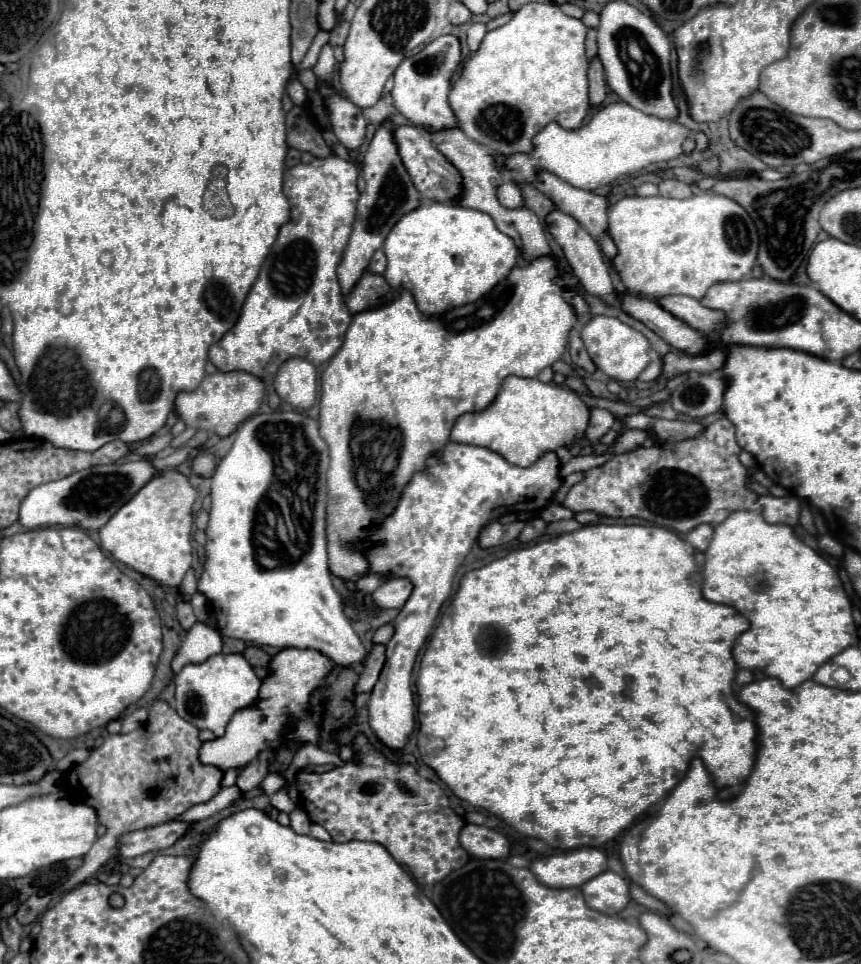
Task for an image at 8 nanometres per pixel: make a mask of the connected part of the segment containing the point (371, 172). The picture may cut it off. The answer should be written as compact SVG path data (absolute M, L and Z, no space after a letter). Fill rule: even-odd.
M384 120L378 126L378 130L374 132L374 136L370 140L370 146L366 150L366 156L364 156L362 178L366 182L366 188L360 194L356 222L352 226L352 234L350 234L348 246L344 250L344 256L342 256L342 260L340 260L338 268L336 268L342 294L350 294L350 290L362 278L362 274L368 268L368 262L370 262L372 254L378 248L382 248L384 238L388 236L388 232L392 230L392 226L402 216L406 216L408 212L416 210L422 204L420 194L412 186L412 178L410 178L408 170L404 168L402 158L398 154L398 142L394 138L394 124L392 124L392 120Z

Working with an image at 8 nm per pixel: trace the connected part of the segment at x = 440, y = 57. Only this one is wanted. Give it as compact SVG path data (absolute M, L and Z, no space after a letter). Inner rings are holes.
M444 34L432 40L418 54L408 56L394 72L392 100L400 114L404 114L412 124L424 126L426 130L450 130L458 128L458 118L448 104L448 94L452 88L452 76L462 60L460 40L454 34Z

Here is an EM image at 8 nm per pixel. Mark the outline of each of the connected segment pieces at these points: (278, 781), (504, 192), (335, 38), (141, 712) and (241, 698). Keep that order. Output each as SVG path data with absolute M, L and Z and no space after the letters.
M268 774L264 780L262 780L262 788L266 790L266 794L270 796L270 794L274 794L276 790L280 790L282 788L282 784L284 784L284 780L278 776L278 774Z
M506 182L498 188L498 200L506 208L522 208L524 206L522 192L518 190L518 186L514 182Z
M342 20L330 34L330 46L344 46L344 42L348 38L348 30L350 30L350 22Z
M134 708L132 712L128 712L128 714L124 716L122 732L124 732L124 734L126 734L126 732L132 732L132 730L140 728L146 720L148 720L148 712L146 712L146 708Z
M214 654L206 662L186 664L180 674L176 674L174 686L174 710L180 718L192 722L200 730L224 732L232 714L250 706L258 698L260 678L254 674L242 654Z

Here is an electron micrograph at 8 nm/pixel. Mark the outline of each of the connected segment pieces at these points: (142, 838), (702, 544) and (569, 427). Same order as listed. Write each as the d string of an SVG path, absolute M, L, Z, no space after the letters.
M172 820L172 822L164 822L146 830L136 830L130 834L120 836L118 840L118 848L120 848L120 856L122 858L134 858L146 852L158 852L158 850L166 850L170 848L178 838L182 838L186 832L190 830L190 822L180 822L180 820Z
M700 524L686 534L686 542L690 542L696 550L704 552L712 540L712 532L714 532L714 528L710 524Z
M508 376L486 410L464 414L456 420L450 440L488 448L506 462L526 468L546 452L556 452L562 446L570 448L576 440L586 438L588 424L590 408L574 390L544 384L536 378Z

